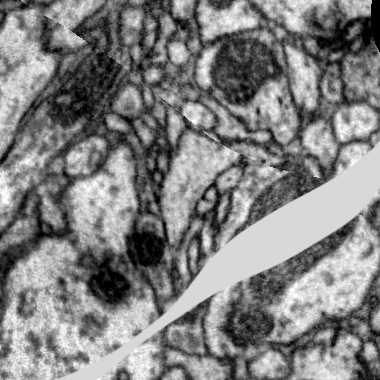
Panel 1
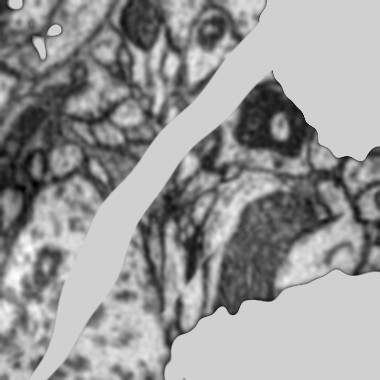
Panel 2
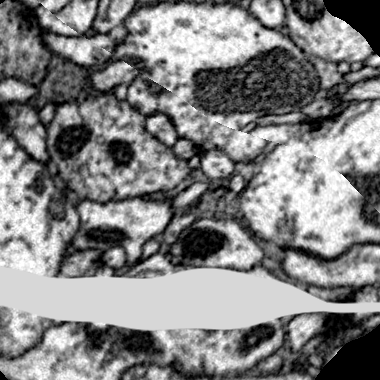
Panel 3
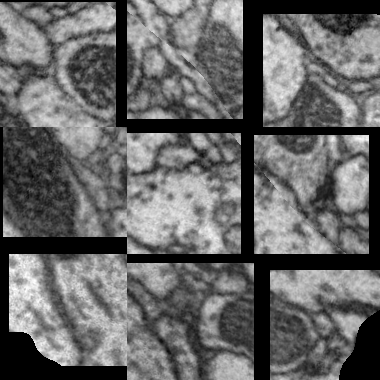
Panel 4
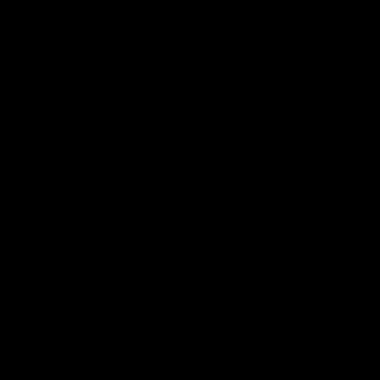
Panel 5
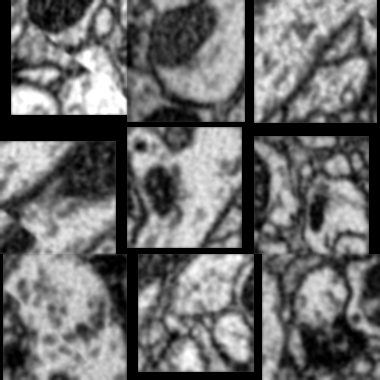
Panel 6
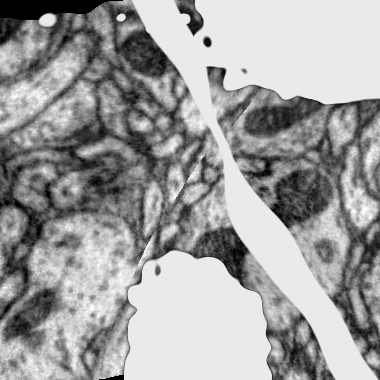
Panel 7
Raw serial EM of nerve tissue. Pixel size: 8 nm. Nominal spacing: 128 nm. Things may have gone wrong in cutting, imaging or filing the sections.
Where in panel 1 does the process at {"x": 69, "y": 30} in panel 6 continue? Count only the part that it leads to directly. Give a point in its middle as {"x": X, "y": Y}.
{"x": 207, "y": 373}

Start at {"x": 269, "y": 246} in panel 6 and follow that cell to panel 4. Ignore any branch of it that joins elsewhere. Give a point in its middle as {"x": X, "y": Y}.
{"x": 173, "y": 91}

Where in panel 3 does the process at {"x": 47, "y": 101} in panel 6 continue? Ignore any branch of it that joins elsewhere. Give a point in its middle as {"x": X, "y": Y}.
{"x": 268, "y": 9}

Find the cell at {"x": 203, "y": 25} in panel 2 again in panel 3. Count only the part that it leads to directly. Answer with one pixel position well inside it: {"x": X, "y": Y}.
{"x": 132, "y": 223}

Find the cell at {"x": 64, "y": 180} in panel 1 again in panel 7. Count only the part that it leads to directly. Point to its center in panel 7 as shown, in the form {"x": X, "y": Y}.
{"x": 31, "y": 193}

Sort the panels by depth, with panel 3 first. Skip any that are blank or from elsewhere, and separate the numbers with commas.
3, 7, 2, 1, 4, 6

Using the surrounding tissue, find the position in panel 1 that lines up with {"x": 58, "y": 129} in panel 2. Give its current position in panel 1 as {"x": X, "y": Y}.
{"x": 79, "y": 130}

